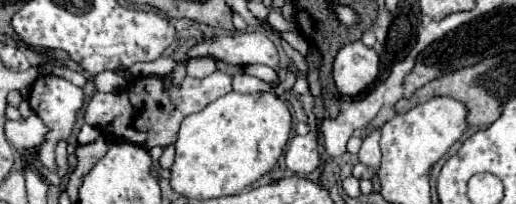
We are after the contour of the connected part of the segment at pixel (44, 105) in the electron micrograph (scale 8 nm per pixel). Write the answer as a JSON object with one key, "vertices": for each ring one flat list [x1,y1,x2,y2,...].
{"vertices":[[47,74,47,76,39,76,31,88,29,88,29,106,33,108,33,112,45,120,45,124,53,124,53,132,49,132,49,140,41,146,39,150,39,158,41,162,51,170,57,172,57,164,55,164,55,146,59,144,59,140,67,140,75,128,75,120,77,120,77,112,83,108,85,104,85,94,79,86,71,84,65,78]]}

